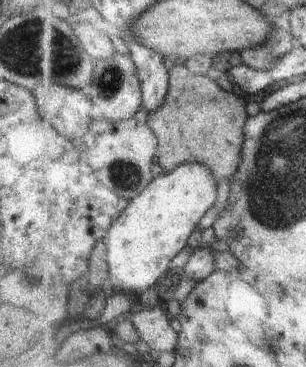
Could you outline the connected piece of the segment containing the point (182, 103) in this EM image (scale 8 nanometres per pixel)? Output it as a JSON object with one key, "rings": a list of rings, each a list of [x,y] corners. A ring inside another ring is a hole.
{"rings":[[[174,64],[172,72],[172,88],[168,94],[168,100],[160,112],[150,114],[150,126],[160,136],[160,162],[162,166],[172,172],[176,166],[184,162],[204,162],[210,164],[218,178],[232,176],[236,166],[244,160],[244,142],[246,142],[246,122],[248,122],[248,102],[244,96],[238,96],[234,92],[224,90],[216,80],[208,76],[196,76],[188,66]],[[216,94],[222,94],[220,100],[216,100]]]}

